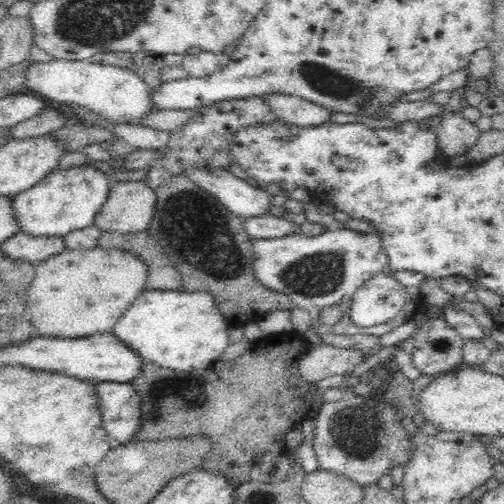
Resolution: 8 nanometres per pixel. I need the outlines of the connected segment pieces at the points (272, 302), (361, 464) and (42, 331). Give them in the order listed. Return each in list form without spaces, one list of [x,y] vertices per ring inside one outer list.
[[[183,174],[172,175],[153,191],[156,202],[148,234],[176,266],[172,267],[181,276],[179,290],[211,294],[230,326],[256,321],[272,310],[291,311],[295,307],[289,296],[264,288],[253,277],[250,237],[242,230],[244,218],[230,214],[215,196],[202,191]]]
[[[362,396],[344,397],[336,402],[322,402],[317,412],[313,413],[315,421],[313,425],[312,449],[318,460],[318,469],[335,472],[346,476],[358,485],[376,484],[379,478],[388,474],[399,463],[404,467],[412,458],[412,451],[408,446],[408,438],[404,429],[398,424],[397,419],[402,417],[394,410],[392,405],[362,398]]]
[[[117,249],[64,250],[36,263],[34,276],[26,290],[26,314],[36,330],[34,337],[76,338],[87,337],[110,330],[124,310],[142,290],[147,267],[131,253]]]

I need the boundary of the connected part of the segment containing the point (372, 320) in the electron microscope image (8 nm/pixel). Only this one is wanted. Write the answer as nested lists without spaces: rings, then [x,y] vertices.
[[[380,272],[354,292],[350,304],[350,319],[361,330],[382,326],[390,318],[394,318],[408,300],[406,288],[396,282],[389,272]]]

